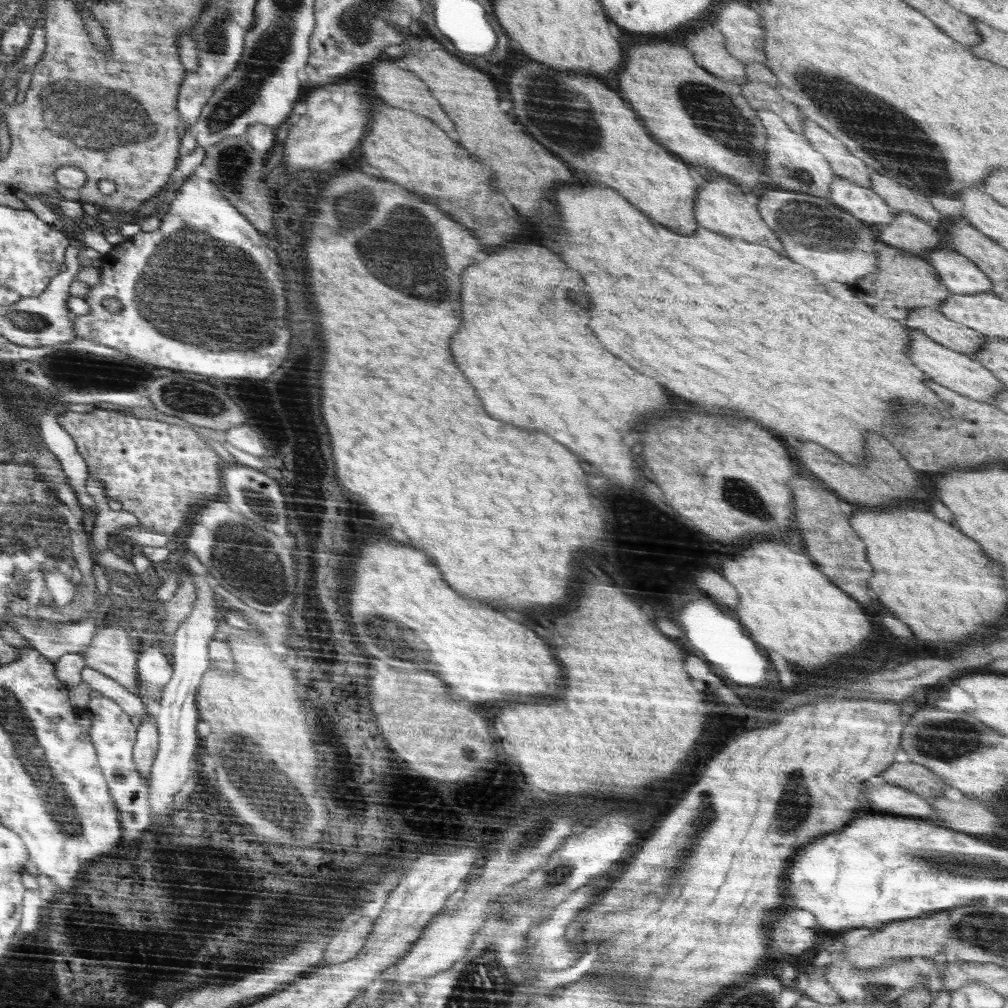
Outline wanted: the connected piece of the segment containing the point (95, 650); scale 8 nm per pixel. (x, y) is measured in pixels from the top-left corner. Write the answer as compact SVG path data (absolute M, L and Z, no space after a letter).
M117 619L112 624L97 630L87 649L80 653L86 667L101 672L137 696L140 679L136 661L139 653L132 650L125 627L124 622Z

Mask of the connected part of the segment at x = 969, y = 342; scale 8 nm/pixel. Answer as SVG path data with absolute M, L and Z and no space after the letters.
M928 307L910 309L904 321L908 327L922 331L934 342L972 357L989 339L977 330L946 318L939 310Z

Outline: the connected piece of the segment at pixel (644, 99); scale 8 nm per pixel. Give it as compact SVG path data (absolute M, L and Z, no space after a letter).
M638 42L630 46L623 60L624 66L622 70L618 70L620 90L630 102L630 106L644 118L644 124L662 146L678 154L684 162L700 164L704 168L712 168L716 172L726 174L730 182L736 180L740 186L746 186L750 190L754 190L756 184L758 188L764 188L760 176L764 166L766 129L757 117L757 111L748 104L747 98L741 93L739 85L733 85L704 70L697 65L687 47L669 42Z

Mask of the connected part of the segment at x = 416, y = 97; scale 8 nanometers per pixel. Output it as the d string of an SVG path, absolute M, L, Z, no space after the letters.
M384 60L382 64L376 64L372 66L372 70L368 70L367 76L373 82L373 89L376 97L380 100L388 103L390 106L409 110L418 114L426 114L426 118L434 118L434 122L438 122L438 126L442 126L442 130L454 130L454 124L452 120L444 114L444 110L440 108L441 104L438 104L430 94L430 90L426 88L426 84L417 77L416 74L409 70L404 70L399 67L396 62L391 60Z

